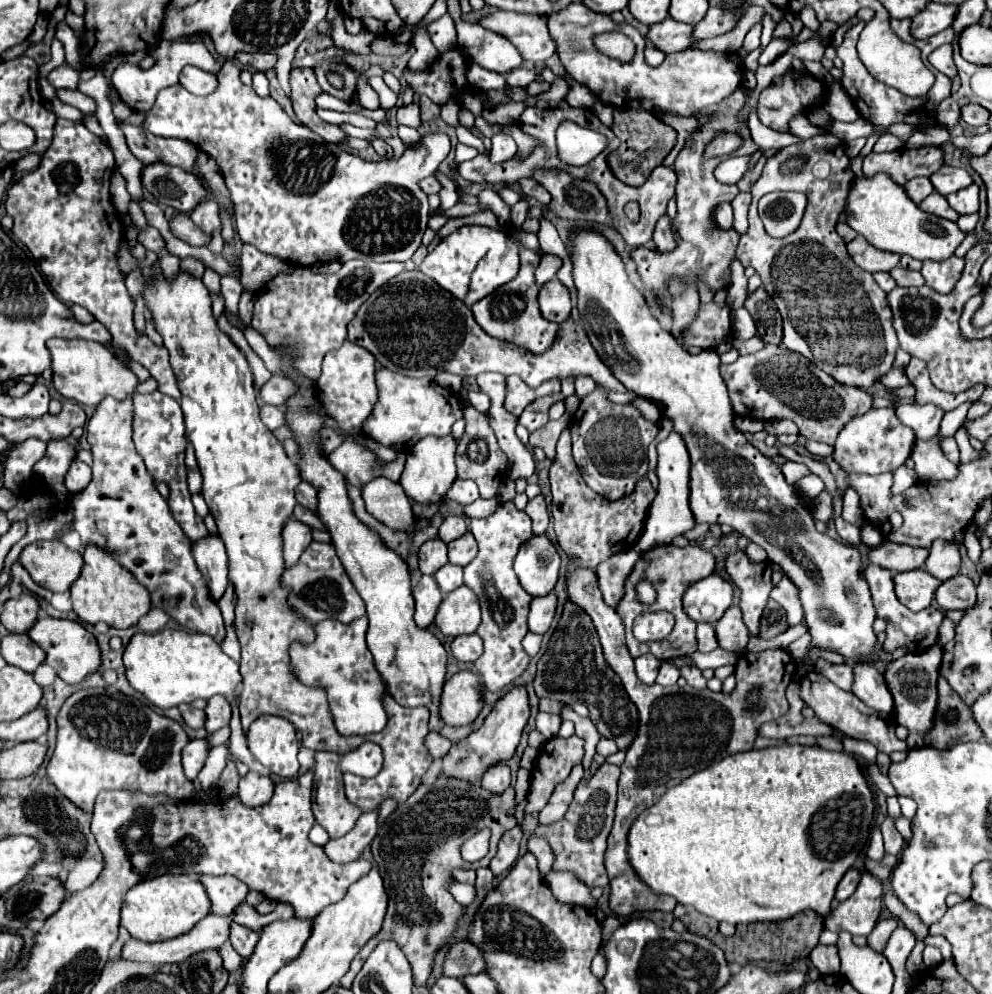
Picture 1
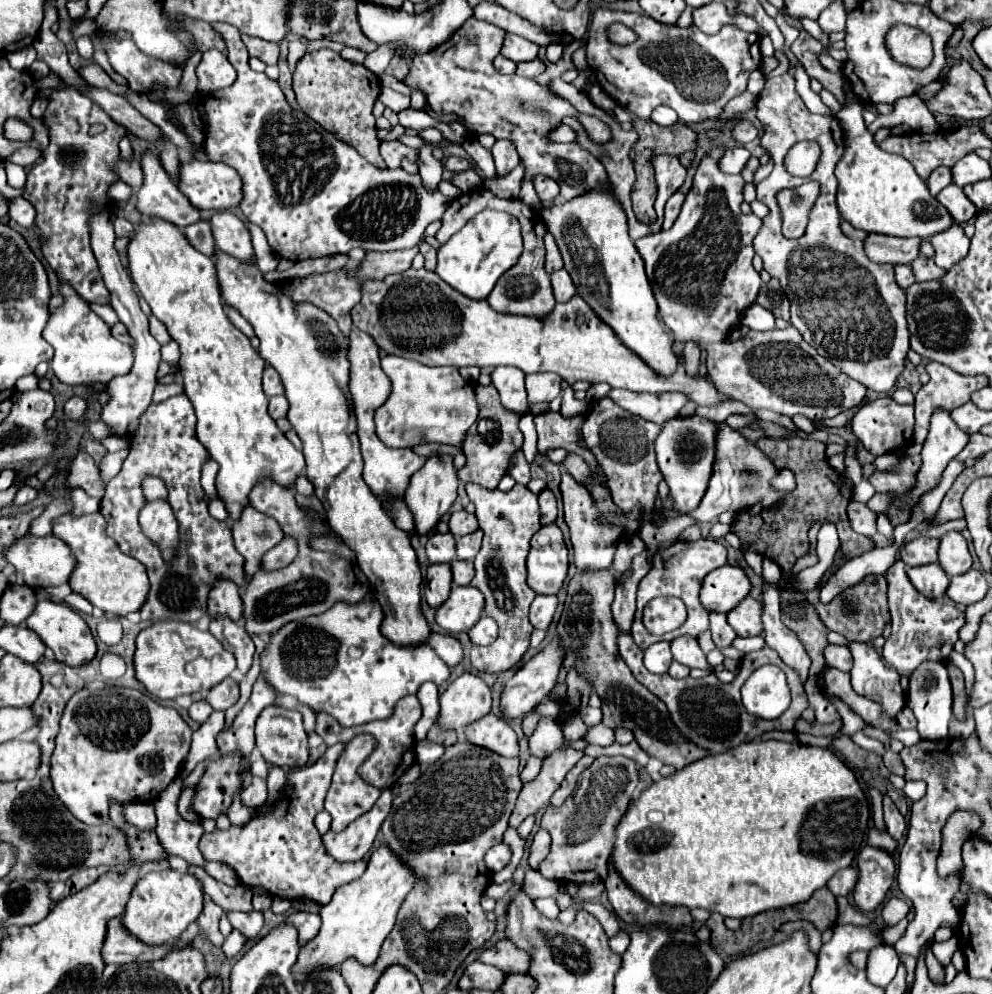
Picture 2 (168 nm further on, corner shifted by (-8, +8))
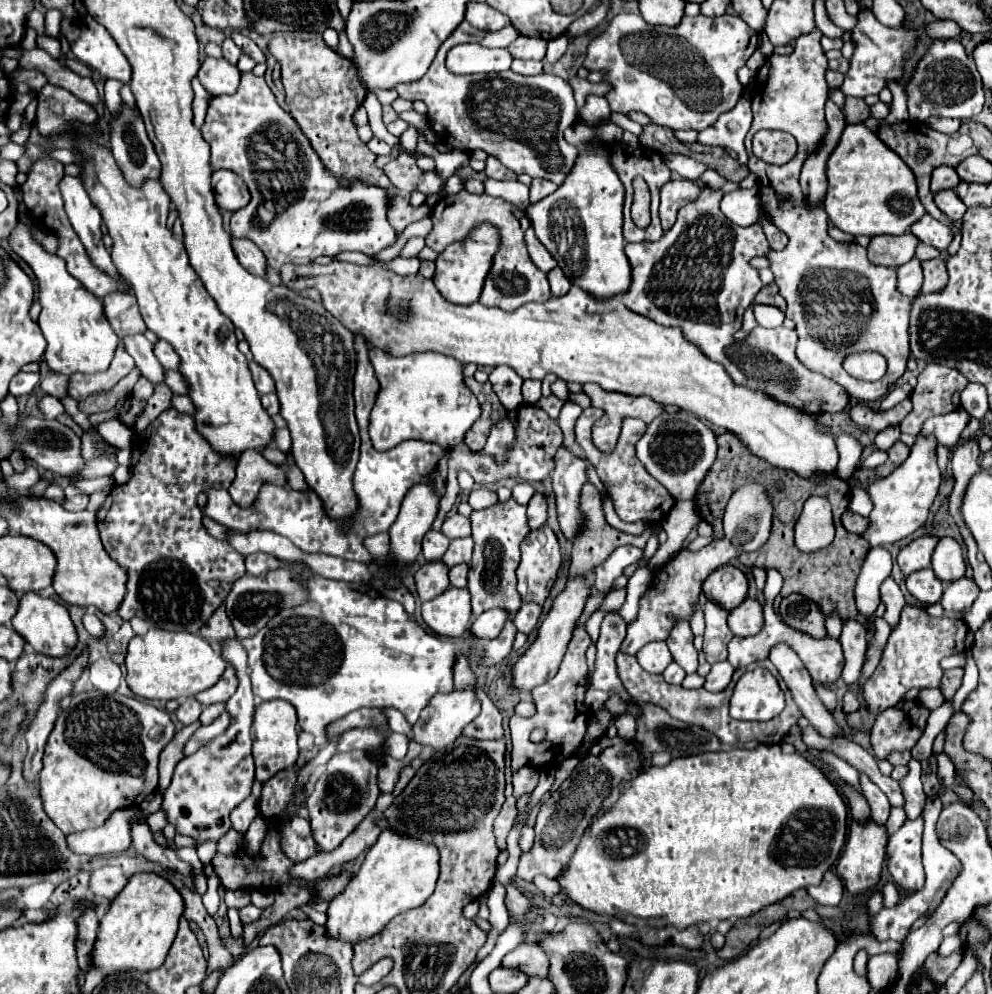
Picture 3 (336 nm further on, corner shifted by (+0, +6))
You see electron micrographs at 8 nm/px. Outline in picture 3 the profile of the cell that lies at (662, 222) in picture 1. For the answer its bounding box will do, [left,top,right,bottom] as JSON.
[661,180,701,230]

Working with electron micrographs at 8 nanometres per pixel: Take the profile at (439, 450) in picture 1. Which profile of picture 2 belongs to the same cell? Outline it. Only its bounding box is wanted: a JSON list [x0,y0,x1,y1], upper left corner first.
[405,452,459,534]

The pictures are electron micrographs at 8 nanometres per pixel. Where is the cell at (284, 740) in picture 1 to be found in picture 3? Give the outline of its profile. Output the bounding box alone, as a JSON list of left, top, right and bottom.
[253,700,297,782]

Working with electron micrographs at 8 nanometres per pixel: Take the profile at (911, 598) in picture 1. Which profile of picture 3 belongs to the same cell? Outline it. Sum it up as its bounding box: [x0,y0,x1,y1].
[907,568,943,604]

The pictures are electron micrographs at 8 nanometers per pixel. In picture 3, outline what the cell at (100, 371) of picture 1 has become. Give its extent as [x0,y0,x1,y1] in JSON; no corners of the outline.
[9,204,119,376]

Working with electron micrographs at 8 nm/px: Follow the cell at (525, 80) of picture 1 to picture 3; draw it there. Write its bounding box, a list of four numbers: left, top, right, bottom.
[511,60,543,74]

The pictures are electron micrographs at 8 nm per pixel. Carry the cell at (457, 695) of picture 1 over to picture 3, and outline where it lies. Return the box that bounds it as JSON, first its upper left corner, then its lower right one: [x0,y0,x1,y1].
[413,690,481,750]

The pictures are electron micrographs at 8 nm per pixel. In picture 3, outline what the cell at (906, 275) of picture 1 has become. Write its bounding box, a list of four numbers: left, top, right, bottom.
[923,258,947,292]

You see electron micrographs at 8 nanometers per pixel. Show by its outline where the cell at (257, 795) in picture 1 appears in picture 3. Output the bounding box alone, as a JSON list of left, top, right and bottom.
[231,796,257,834]

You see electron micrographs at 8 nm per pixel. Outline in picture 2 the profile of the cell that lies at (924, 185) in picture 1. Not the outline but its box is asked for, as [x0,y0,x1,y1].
[927,166,951,196]

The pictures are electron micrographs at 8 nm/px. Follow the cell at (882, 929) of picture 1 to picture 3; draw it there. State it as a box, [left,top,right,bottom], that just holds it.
[881,884,901,908]

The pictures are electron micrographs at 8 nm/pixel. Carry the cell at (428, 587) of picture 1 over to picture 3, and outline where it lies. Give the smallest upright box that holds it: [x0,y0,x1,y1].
[415,560,449,602]

